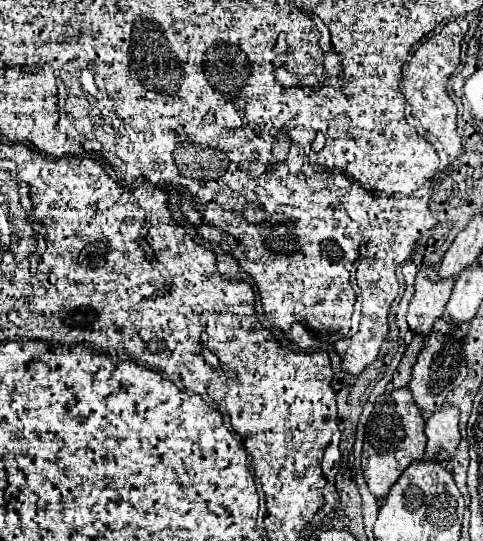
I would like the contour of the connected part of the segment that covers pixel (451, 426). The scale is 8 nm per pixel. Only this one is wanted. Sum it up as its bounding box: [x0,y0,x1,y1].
[425,405,459,461]

